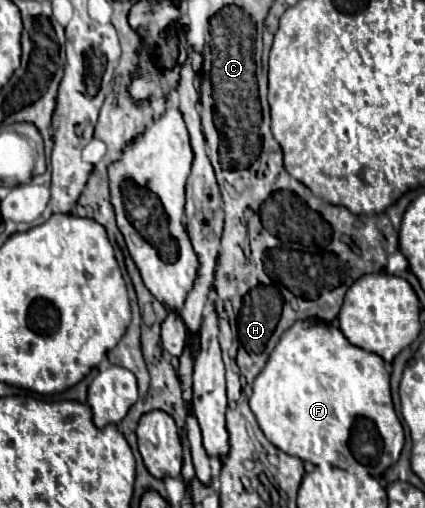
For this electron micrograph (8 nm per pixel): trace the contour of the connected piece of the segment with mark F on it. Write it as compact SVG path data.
M315 320L295 322L283 334L263 372L255 378L249 404L271 444L315 466L329 462L331 466L353 474L381 478L383 472L399 460L405 444L405 432L393 408L389 372L385 370L383 360L377 354L349 344L343 332L333 324Z

